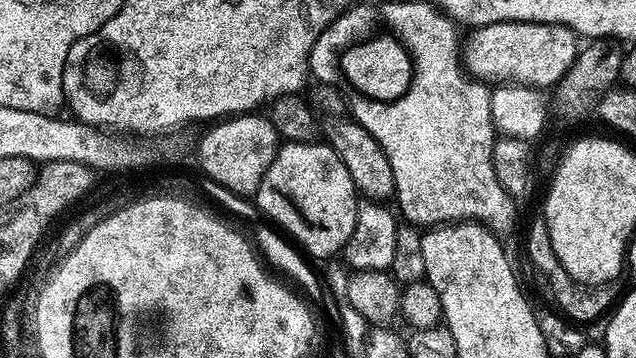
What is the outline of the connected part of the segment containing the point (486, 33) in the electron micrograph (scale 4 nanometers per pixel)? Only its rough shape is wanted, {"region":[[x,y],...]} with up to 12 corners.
{"region":[[564,24],[474,29],[468,69],[550,89],[579,57]]}

